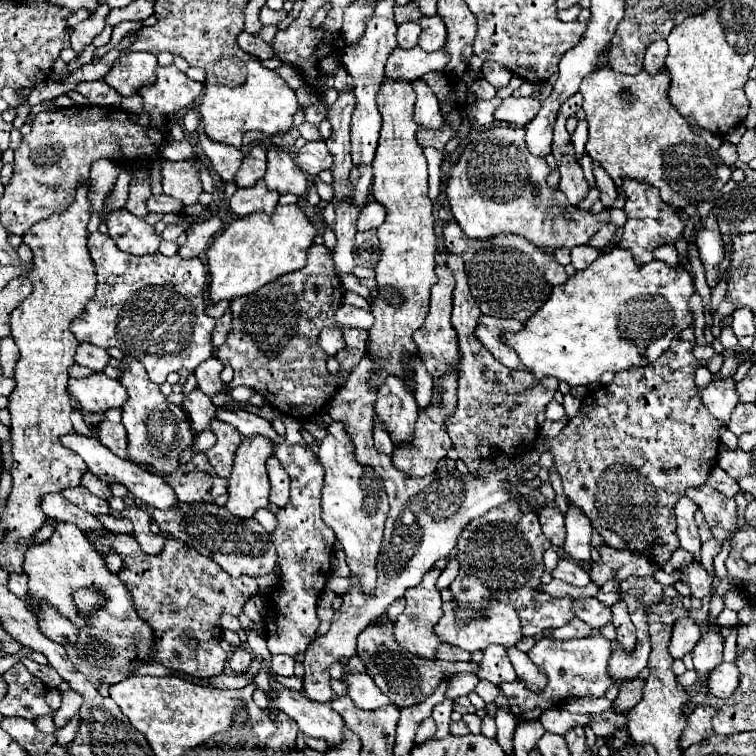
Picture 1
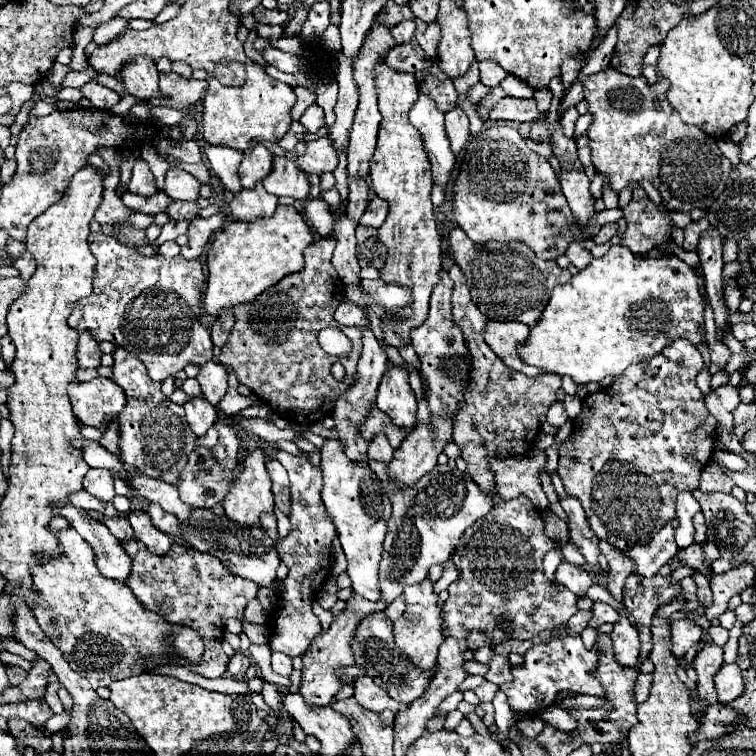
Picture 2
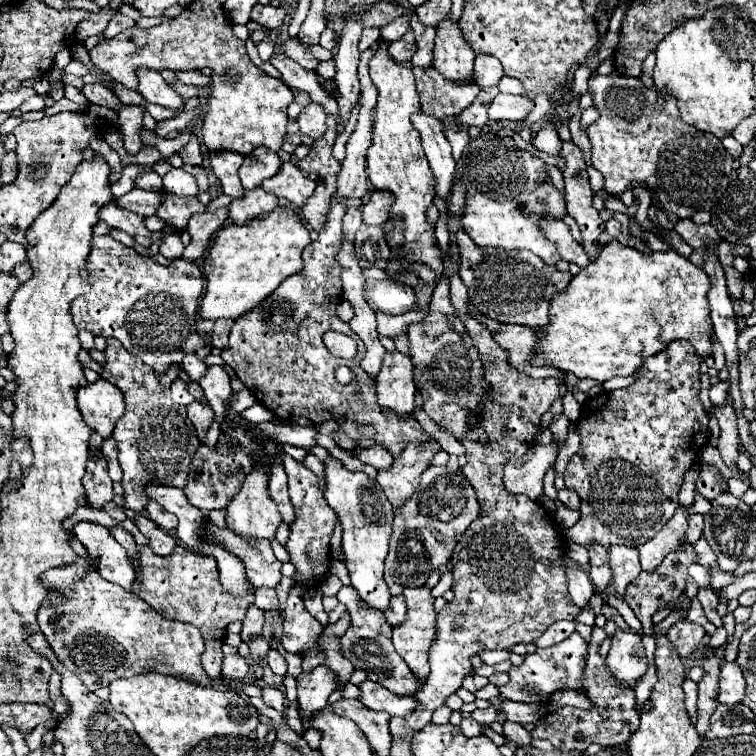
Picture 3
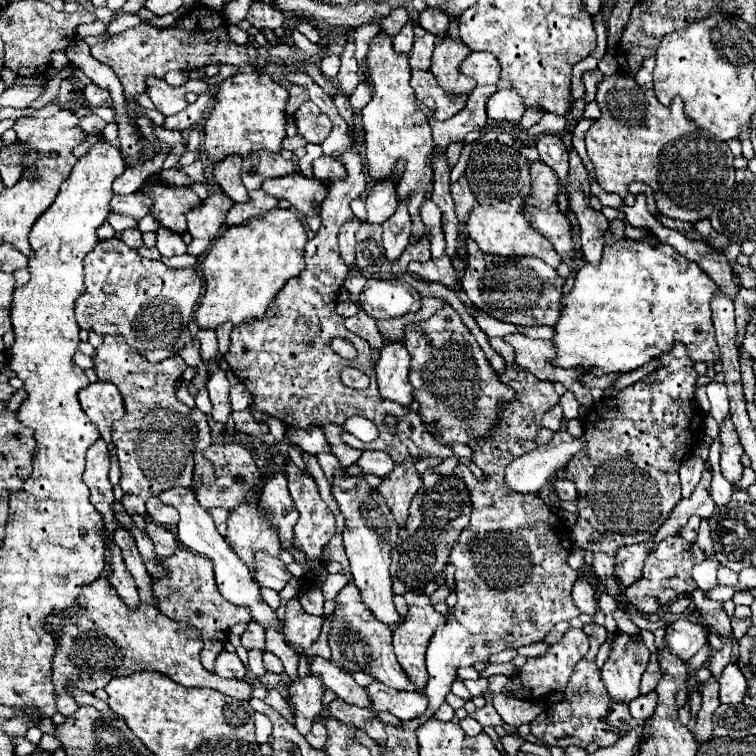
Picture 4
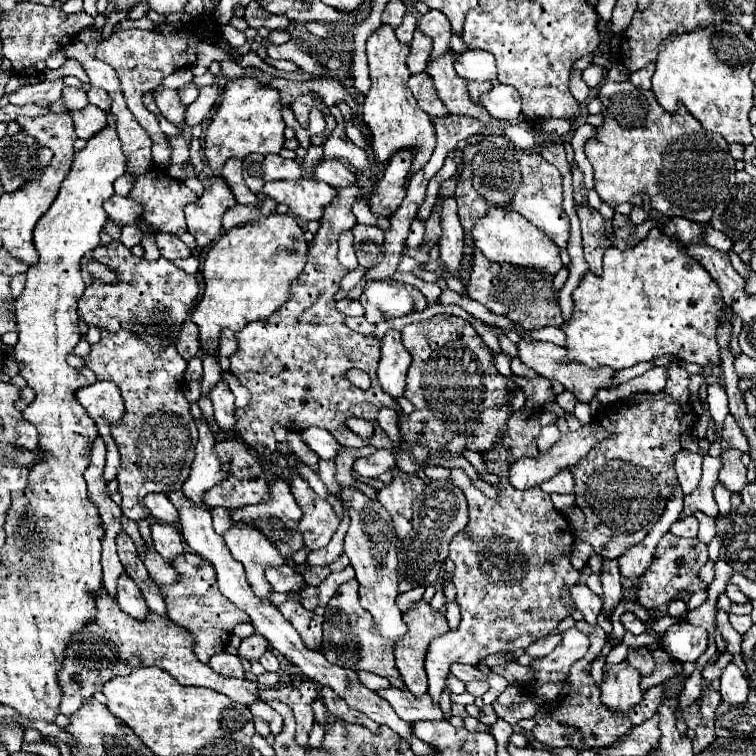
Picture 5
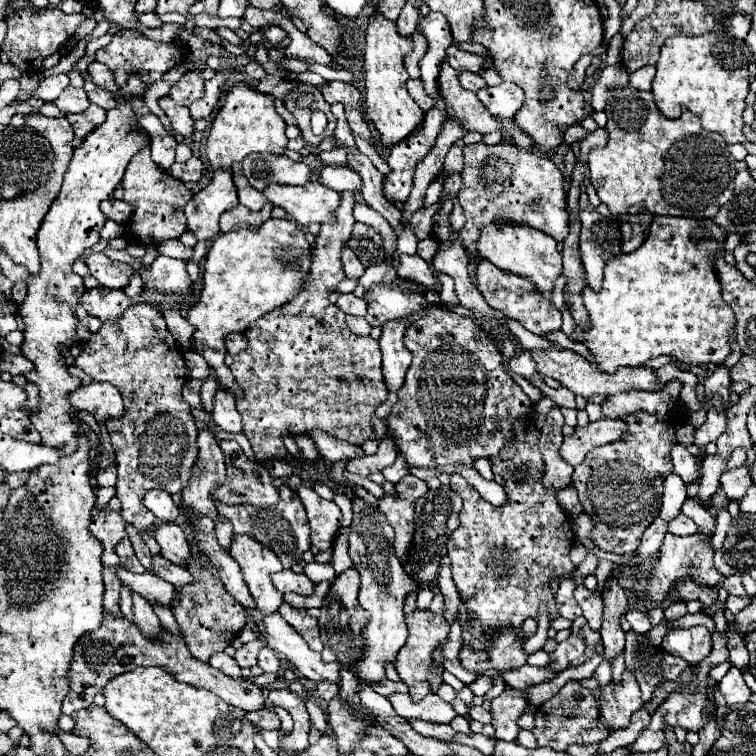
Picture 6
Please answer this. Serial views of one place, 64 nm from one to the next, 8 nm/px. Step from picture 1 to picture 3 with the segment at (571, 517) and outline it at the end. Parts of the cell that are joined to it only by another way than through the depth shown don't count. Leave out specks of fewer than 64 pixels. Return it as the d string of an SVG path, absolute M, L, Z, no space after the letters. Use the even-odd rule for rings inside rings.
M568 488L560 490L560 492L558 492L558 500L560 500L566 508L570 508L570 510L580 510L580 498L576 496L574 490L568 490ZM600 544L588 546L588 554L590 554L590 564L594 564L594 566L602 566L608 562L608 554Z

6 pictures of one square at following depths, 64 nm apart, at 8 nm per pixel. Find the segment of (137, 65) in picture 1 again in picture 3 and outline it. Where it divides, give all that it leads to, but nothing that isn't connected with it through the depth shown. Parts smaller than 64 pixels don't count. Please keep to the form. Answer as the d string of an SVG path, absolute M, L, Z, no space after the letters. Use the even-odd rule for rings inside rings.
M140 68L140 72L136 72L136 76L138 76L138 88L136 88L136 92L140 96L144 96L148 102L160 104L160 106L172 108L172 110L184 106L182 98L164 82L164 78L160 76L158 70Z

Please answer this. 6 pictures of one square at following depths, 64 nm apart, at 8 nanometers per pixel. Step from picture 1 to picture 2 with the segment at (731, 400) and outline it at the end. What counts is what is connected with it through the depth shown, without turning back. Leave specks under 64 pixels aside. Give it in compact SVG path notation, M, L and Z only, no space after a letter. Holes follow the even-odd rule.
M722 384L718 388L712 388L710 394L704 396L704 402L706 402L708 412L718 420L718 426L722 430L732 432L732 428L734 428L732 412L742 402L738 388L732 384Z

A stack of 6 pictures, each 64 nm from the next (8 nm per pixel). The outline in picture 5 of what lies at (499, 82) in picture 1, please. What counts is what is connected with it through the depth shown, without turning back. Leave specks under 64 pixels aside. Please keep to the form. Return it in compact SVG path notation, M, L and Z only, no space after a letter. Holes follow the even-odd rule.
M466 50L462 56L456 58L454 68L458 76L466 80L494 80L496 78L496 60L490 52L484 50Z

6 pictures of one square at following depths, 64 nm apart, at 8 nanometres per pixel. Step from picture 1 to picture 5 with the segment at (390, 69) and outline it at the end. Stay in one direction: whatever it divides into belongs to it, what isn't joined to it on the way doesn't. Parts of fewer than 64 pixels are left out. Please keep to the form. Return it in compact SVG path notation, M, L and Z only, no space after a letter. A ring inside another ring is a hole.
M406 14L402 24L396 28L396 38L402 42L402 44L410 44L413 39L414 30L416 30L416 16L414 14Z

